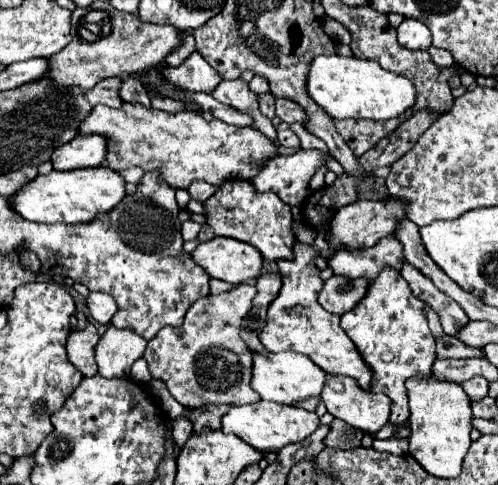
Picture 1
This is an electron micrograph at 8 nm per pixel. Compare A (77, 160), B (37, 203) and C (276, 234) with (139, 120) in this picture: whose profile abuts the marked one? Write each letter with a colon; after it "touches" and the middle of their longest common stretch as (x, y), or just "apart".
A: touches (102, 138)
B: touches (111, 169)
C: touches (242, 178)

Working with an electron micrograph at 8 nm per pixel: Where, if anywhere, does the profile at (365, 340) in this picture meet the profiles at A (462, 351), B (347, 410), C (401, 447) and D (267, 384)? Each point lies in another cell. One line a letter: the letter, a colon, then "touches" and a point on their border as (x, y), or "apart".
A: touches (435, 348)
B: touches (386, 398)
C: touches (400, 438)
D: apart

